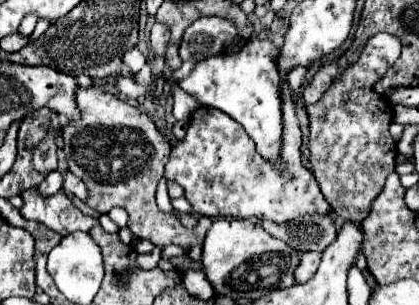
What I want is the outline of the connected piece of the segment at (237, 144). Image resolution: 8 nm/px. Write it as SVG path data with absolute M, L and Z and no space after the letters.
M281 80L281 98L283 98L283 116L285 116L285 128L283 128L283 160L287 162L287 170L273 168L267 160L263 160L257 150L255 142L245 134L243 126L239 122L233 122L227 114L221 114L221 110L213 110L209 106L201 106L191 114L189 128L183 140L175 144L171 150L171 158L165 166L165 178L175 180L185 188L185 198L193 204L193 210L199 216L207 218L249 218L249 220L271 220L275 224L289 224L291 220L303 218L305 214L331 214L329 202L319 190L319 184L313 180L313 174L303 166L301 160L301 130L297 124L297 116L293 110L293 102L289 96L289 88L285 80Z

